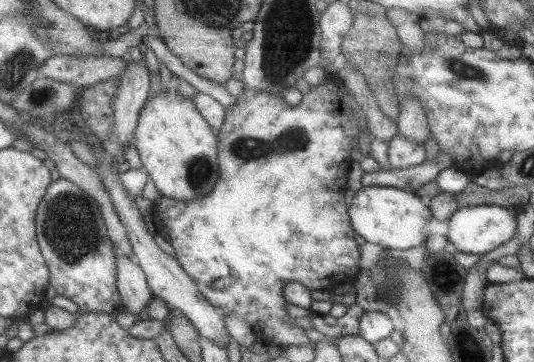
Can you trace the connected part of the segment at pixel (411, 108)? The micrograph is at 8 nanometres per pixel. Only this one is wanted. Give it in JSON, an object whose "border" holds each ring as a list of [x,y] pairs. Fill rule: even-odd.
{"border":[[[407,96],[397,116],[397,134],[406,141],[426,142],[429,128],[422,106],[414,96]]]}

